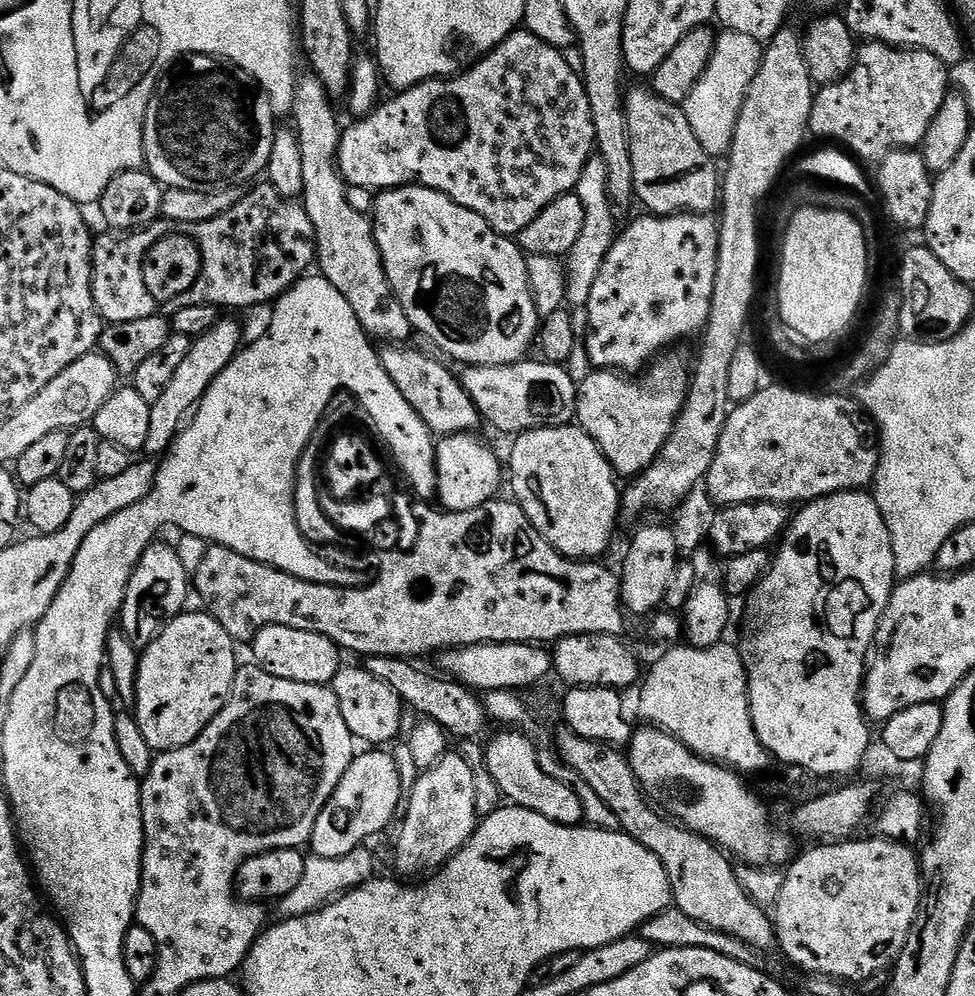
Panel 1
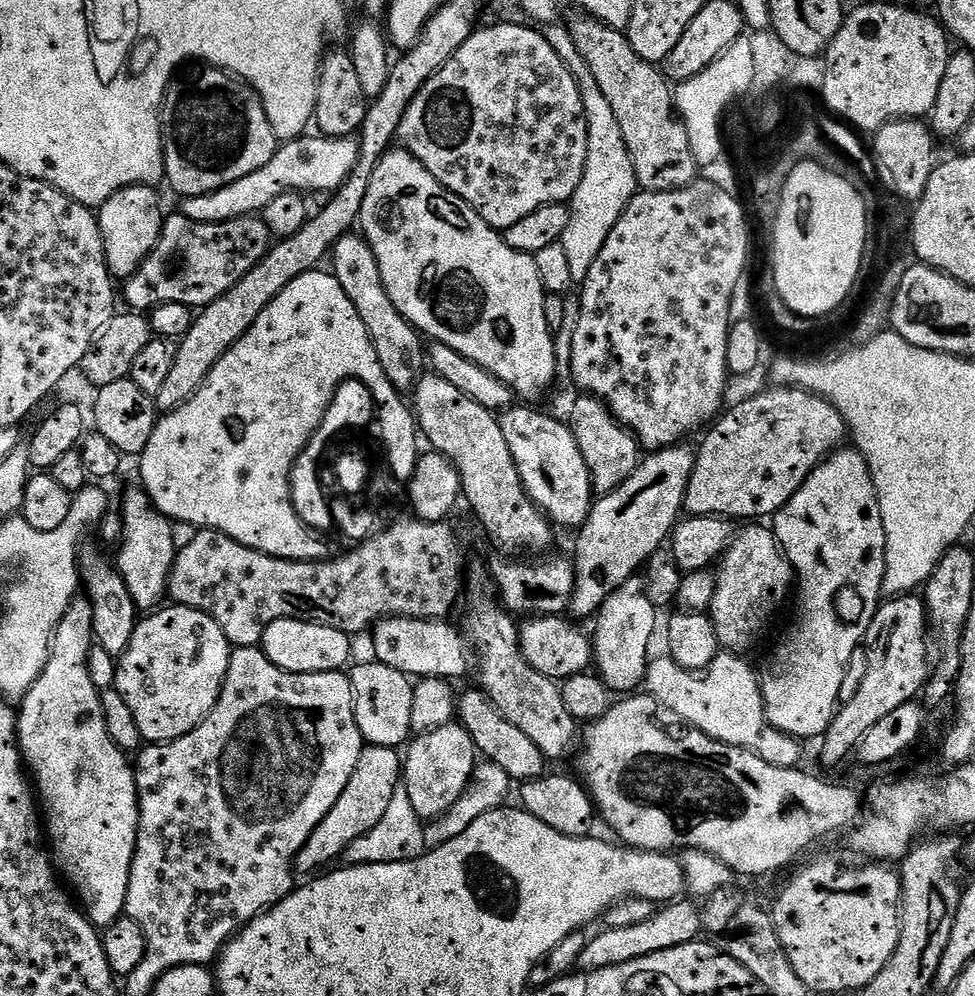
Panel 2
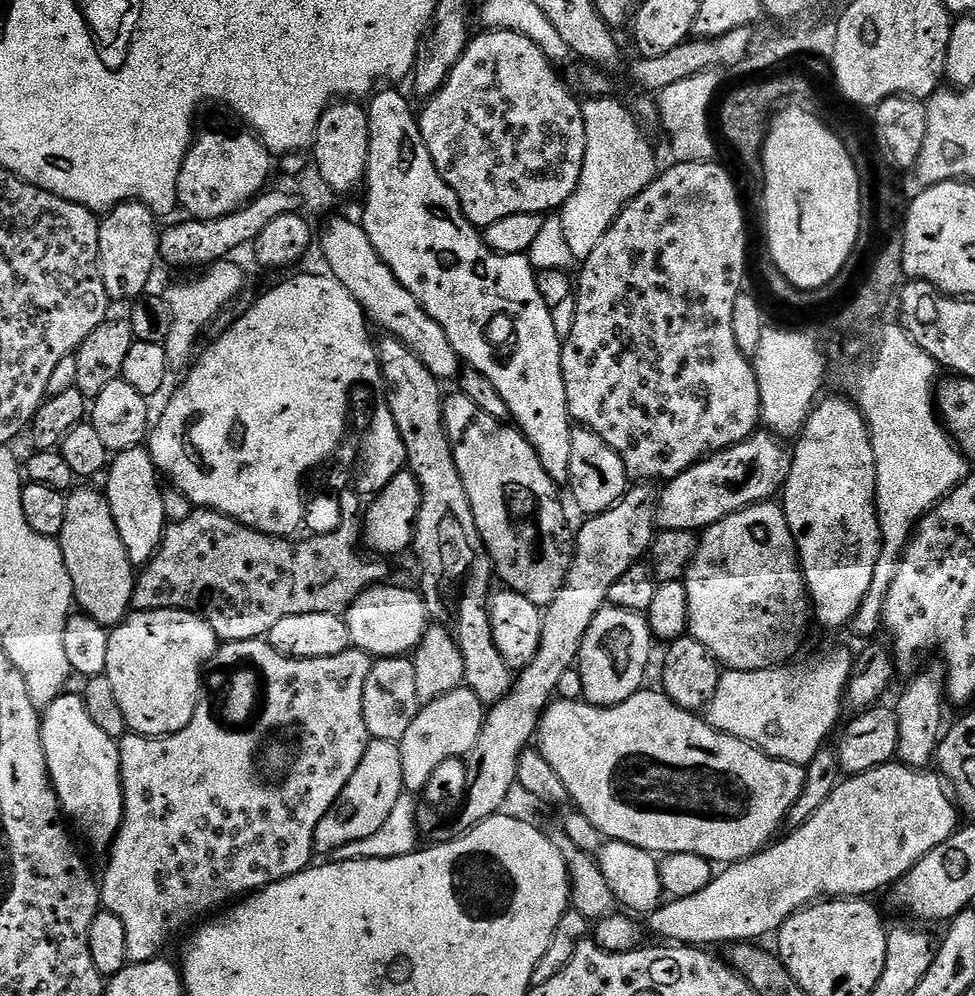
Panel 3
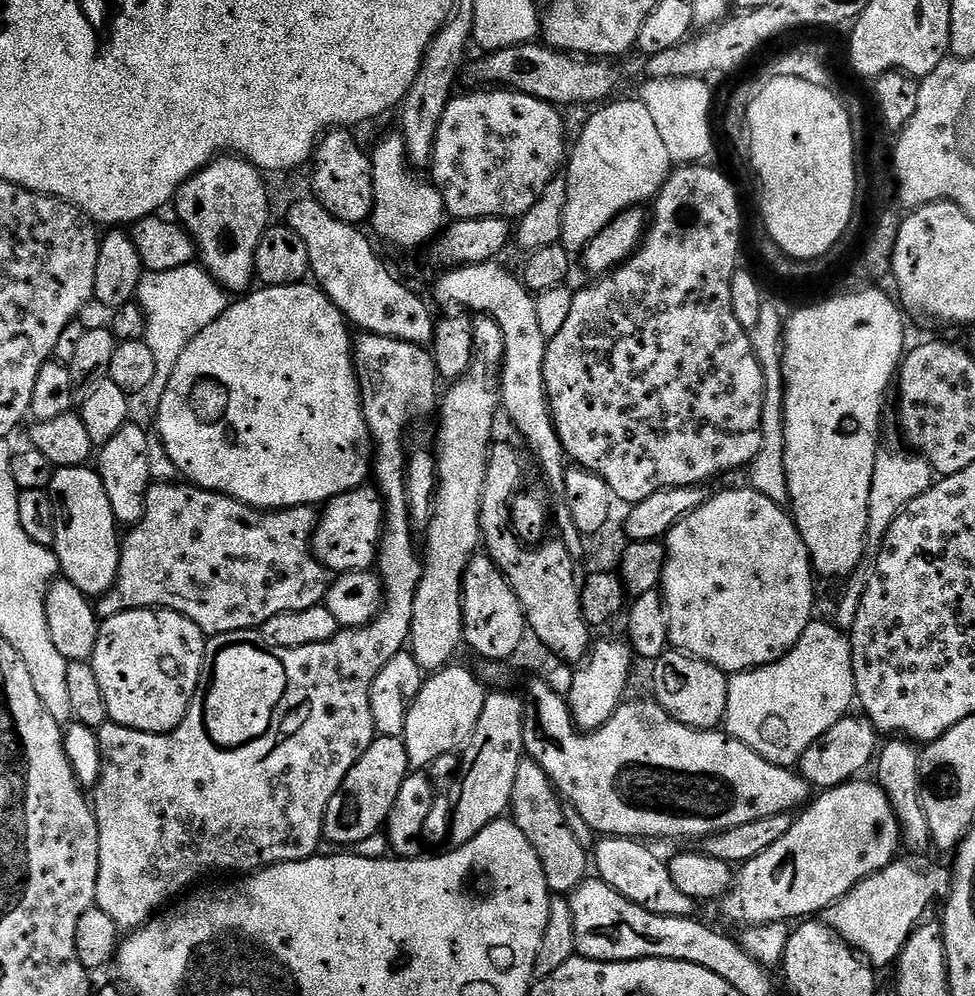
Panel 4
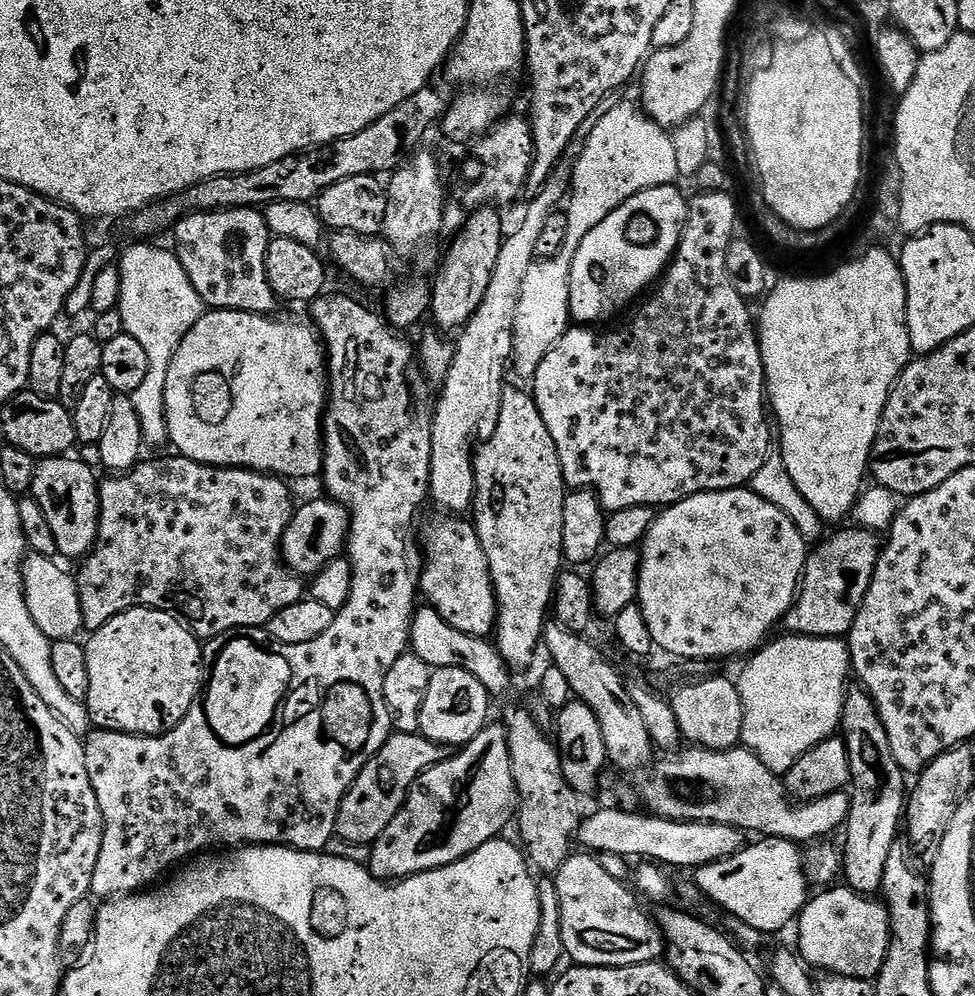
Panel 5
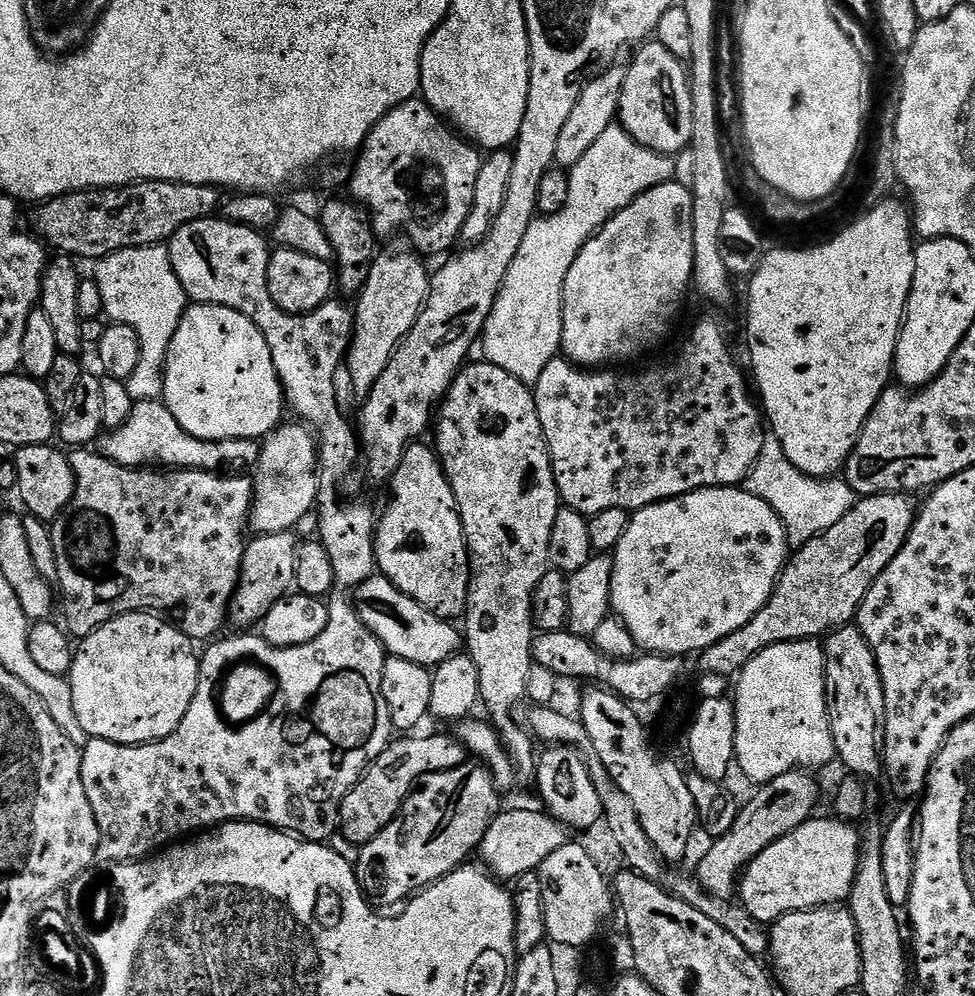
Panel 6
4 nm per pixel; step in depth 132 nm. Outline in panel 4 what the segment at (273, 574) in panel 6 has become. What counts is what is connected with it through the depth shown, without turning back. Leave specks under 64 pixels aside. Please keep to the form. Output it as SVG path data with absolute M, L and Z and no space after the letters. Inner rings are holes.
M361 486L336 496L333 500L327 501L319 513L316 531L312 534L312 553L316 555L318 562L322 562L322 566L328 568L329 573L367 572L377 563L385 519L384 498L375 487Z

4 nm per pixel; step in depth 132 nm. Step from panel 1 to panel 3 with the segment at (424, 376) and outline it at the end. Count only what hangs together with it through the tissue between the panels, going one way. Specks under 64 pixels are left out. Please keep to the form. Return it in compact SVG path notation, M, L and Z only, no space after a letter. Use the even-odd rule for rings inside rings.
M459 390L453 392L453 396L448 394L444 397L444 429L450 442L450 450L454 454L454 466L458 466L462 486L466 486L466 498L470 498L470 506L474 510L474 522L478 526L478 534L492 559L495 575L498 577L499 583L500 580L504 583L501 585L505 589L522 594L522 598L530 598L530 602L534 602L536 608L546 610L558 598L558 592L562 590L562 586L566 582L566 574L572 565L574 551L574 532L573 529L568 529L568 516L564 513L564 504L560 501L559 494L556 493L559 492L558 486L550 478L550 474L546 474L546 470L542 470L542 462L538 458L534 446L530 446L530 442L521 434L519 428L511 423L490 418L490 414L485 414L480 407L474 406L474 402L470 402L470 398L466 398L463 392Z

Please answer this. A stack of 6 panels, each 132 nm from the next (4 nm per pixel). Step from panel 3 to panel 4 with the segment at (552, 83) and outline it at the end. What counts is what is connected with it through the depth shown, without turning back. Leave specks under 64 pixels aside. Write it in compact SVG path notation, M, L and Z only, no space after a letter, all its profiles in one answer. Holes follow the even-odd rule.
M488 86L465 93L465 96L453 95L449 100L438 126L430 161L430 180L442 194L444 211L457 220L525 216L530 206L546 194L546 186L565 171L570 156L570 136L566 131L565 117L560 117L561 109L557 105L503 86Z

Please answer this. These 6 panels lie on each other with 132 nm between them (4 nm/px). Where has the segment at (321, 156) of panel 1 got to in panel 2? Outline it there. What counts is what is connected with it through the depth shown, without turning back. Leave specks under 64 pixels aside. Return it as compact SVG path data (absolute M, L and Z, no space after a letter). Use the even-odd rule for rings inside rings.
M349 234L332 248L330 264L331 260L330 271L338 278L338 286L346 290L346 298L354 302L354 310L358 310L358 318L362 318L362 326L366 326L370 334L378 362L382 362L382 370L386 370L386 378L390 378L400 393L411 393L416 381L426 372L426 344L416 327L402 315L398 306L394 306L394 302L390 302L390 294L386 294L386 286L382 282L382 270L378 270L378 258L374 258L374 250L370 250L363 235Z

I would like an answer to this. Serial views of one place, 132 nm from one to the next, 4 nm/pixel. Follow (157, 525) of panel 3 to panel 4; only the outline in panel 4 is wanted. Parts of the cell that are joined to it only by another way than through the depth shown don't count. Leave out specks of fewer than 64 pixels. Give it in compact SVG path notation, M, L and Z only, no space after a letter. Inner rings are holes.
M129 422L110 438L99 449L100 465L98 471L102 478L102 486L106 486L106 498L110 498L110 506L116 515L117 525L131 526L137 524L144 516L144 503L150 485L153 483L150 474L150 458L146 458L149 433L144 433L144 428L135 422Z

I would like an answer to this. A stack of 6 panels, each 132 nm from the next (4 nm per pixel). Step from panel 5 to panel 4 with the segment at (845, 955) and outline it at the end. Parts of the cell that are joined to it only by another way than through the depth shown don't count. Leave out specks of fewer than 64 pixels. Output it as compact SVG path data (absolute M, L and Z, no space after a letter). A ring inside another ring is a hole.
M904 858L887 864L880 872L875 872L867 876L858 886L854 886L838 902L834 902L829 908L824 909L822 919L825 924L839 934L840 939L847 942L852 948L864 955L865 960L877 970L895 965L900 957L902 946L910 938L910 934L919 926L925 923L928 911L932 908L935 900L943 901L952 891L953 873L947 868L915 868L912 864L907 864Z

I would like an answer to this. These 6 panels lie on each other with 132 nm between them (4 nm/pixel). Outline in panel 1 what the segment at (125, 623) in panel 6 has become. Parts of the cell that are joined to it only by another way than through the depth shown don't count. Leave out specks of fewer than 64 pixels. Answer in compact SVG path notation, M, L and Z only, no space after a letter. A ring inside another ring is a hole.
M192 611L174 617L140 657L134 715L156 754L190 746L232 697L237 645L207 611Z

